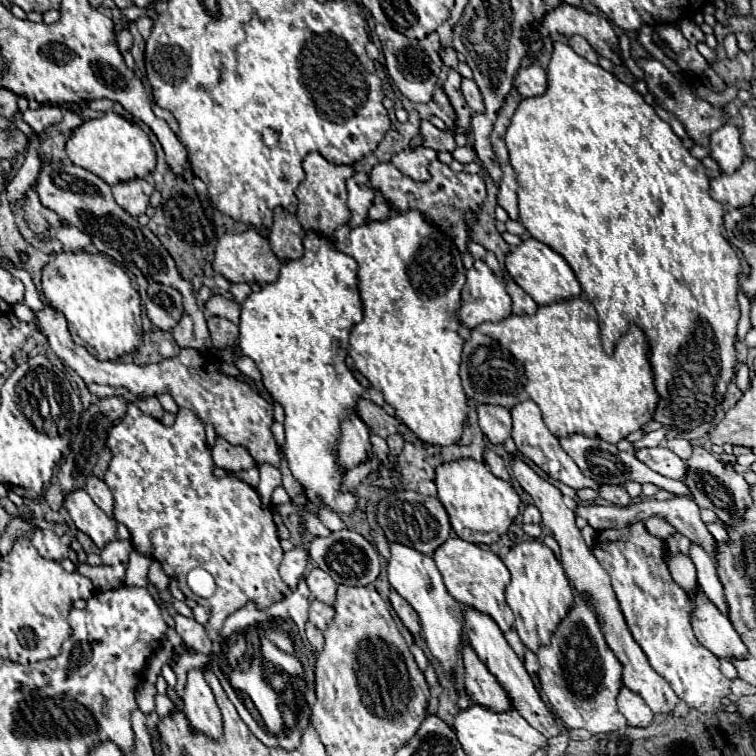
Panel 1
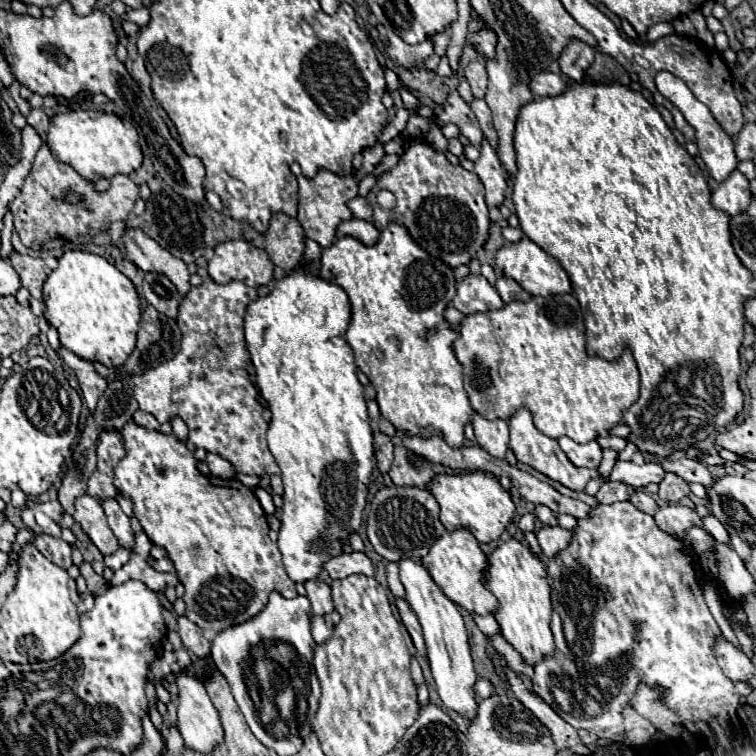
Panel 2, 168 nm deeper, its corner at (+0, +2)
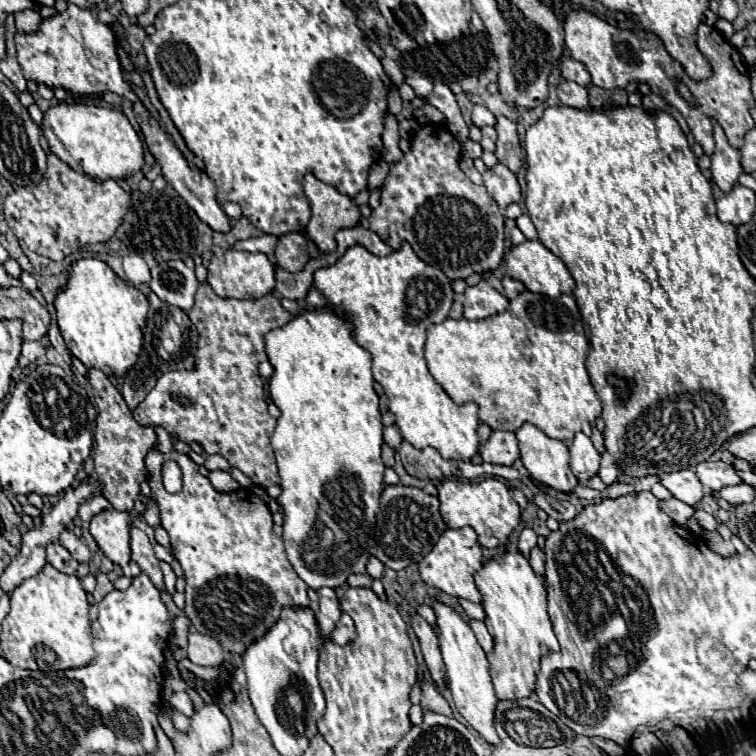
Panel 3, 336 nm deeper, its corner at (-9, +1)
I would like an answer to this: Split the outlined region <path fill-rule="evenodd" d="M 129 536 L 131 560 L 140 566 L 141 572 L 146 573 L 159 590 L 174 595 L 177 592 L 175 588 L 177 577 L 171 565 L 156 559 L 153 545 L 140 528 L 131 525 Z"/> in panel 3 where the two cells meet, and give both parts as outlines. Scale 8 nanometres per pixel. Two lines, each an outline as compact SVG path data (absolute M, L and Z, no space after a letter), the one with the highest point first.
M131 525L129 536L131 560L140 566L141 572L146 573L159 590L165 591L162 569L160 569L161 561L156 559L153 545L150 544L147 534L140 528Z
M166 562L160 563L160 569L162 569L163 580L165 584L165 591L170 595L174 595L177 592L175 585L177 581L176 574L174 574L174 570L170 567L170 564Z

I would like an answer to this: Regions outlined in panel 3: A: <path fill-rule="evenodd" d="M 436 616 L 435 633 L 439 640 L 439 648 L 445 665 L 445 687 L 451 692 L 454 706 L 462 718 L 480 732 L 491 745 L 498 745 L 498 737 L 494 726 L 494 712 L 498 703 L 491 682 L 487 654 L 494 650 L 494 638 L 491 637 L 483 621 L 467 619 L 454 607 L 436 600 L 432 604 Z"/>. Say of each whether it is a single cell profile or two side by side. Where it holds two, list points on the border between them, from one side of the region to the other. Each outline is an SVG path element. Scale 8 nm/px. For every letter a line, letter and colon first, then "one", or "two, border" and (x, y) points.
A: two, border (468, 620), (469, 628), (486, 654)

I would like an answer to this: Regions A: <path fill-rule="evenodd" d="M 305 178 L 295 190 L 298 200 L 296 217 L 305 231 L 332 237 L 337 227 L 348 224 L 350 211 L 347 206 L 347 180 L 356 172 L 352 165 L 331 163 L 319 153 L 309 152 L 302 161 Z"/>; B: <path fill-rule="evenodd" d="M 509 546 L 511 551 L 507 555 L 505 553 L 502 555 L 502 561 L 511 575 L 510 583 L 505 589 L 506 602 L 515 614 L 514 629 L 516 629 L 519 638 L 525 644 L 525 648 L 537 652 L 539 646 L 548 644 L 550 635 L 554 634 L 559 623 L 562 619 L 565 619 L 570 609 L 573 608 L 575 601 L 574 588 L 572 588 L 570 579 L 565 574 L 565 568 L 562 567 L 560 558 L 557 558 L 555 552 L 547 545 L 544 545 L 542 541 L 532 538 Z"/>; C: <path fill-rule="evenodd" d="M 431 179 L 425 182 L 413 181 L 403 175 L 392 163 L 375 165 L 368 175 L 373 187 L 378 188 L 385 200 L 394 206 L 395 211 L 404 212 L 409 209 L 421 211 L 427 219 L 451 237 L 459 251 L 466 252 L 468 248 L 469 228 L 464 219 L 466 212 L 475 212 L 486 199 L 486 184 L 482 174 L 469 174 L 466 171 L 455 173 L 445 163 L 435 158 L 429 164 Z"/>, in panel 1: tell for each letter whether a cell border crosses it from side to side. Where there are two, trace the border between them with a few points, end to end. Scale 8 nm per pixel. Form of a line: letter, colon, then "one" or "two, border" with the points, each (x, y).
A: one
B: one
C: one

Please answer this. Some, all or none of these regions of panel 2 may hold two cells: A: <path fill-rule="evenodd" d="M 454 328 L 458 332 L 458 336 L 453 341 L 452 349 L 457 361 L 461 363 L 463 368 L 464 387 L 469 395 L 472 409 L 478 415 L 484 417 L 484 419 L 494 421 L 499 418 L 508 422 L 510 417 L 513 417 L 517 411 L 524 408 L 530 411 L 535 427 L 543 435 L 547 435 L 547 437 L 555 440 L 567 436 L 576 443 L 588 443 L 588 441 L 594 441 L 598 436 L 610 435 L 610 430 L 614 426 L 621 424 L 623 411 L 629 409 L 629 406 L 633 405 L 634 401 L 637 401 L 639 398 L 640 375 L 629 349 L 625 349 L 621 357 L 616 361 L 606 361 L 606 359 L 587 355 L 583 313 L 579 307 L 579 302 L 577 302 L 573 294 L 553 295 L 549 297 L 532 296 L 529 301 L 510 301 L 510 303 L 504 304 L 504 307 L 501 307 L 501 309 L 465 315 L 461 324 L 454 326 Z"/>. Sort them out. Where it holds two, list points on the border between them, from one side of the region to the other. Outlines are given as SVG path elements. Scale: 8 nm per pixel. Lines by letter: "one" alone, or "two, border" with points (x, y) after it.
A: one

